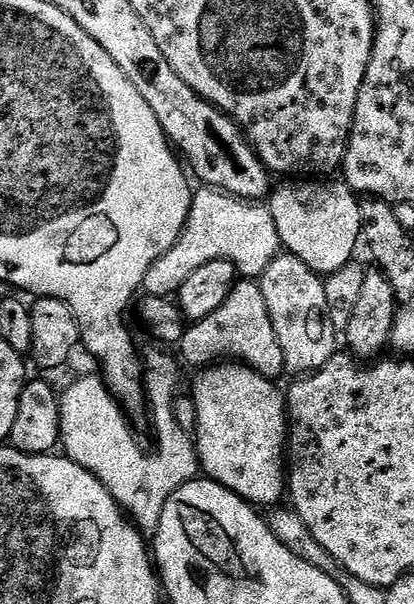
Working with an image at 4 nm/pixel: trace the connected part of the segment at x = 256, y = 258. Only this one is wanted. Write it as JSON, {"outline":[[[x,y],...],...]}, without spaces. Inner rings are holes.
{"outline":[[[202,186],[194,190],[193,200],[181,236],[163,257],[159,257],[147,269],[143,288],[145,295],[164,299],[176,296],[177,290],[195,273],[211,261],[226,259],[234,263],[246,280],[261,276],[267,265],[279,253],[281,238],[275,229],[275,217],[271,217],[268,206],[261,201],[246,201],[227,195],[223,191]]]}

